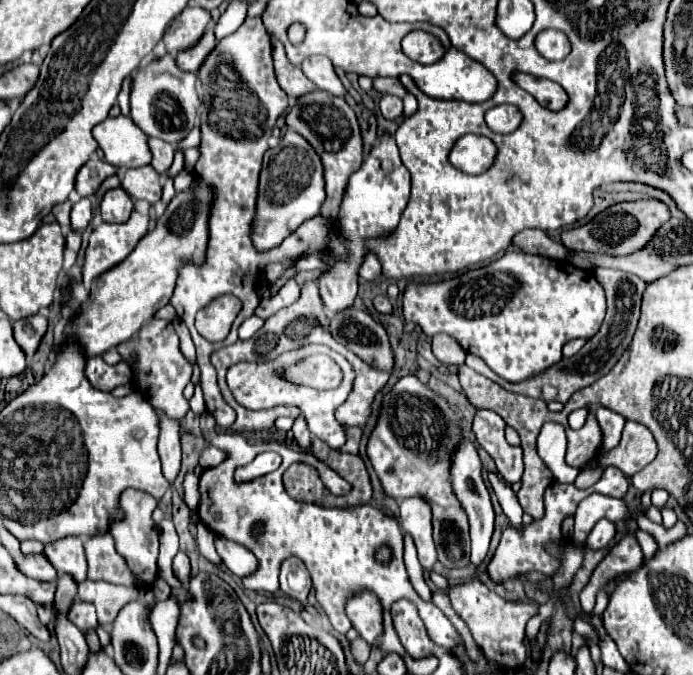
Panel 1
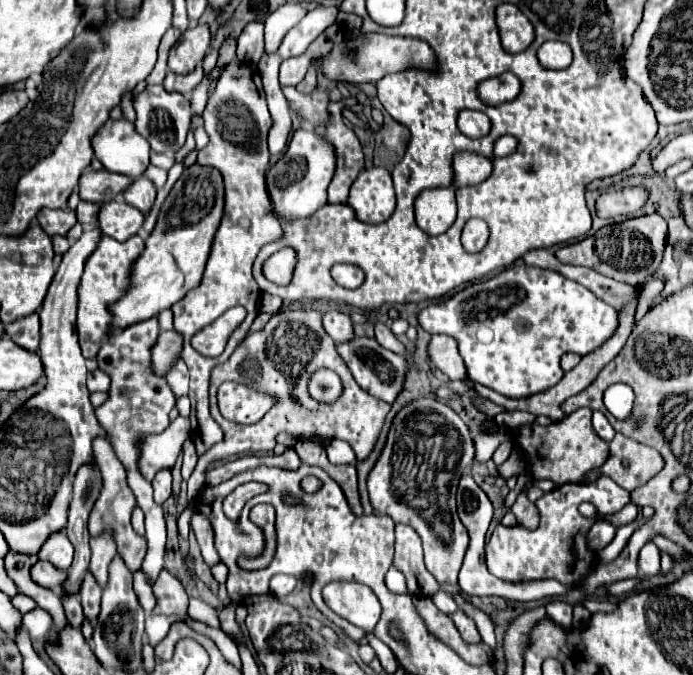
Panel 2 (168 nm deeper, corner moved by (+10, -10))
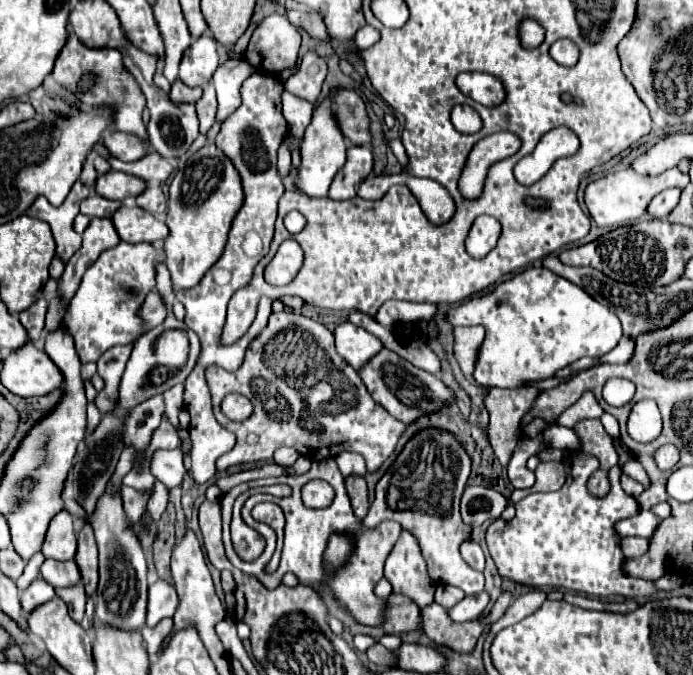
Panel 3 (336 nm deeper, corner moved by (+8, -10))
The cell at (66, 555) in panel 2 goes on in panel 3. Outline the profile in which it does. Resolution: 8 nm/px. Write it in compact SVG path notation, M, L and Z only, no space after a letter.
M63 510L49 524L47 538L43 544L43 556L63 562L63 560L73 560L75 550L77 550L77 534L73 518Z

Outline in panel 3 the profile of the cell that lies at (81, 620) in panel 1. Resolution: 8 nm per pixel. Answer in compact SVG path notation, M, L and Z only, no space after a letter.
M75 584L75 586L69 586L69 588L57 588L55 594L69 606L71 618L75 622L81 622L83 614L85 614L85 602L87 602L83 584Z

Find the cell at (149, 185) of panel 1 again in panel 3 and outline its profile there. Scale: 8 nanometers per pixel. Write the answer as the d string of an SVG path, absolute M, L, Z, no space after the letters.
M155 182L147 184L145 192L141 192L137 196L137 206L163 220L165 218L165 210L167 210L167 200L165 200L165 194L159 188L159 184L155 184Z

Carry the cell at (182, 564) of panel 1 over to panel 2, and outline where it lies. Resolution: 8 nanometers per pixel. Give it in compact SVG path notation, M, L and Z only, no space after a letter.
M161 570L153 584L153 594L157 598L157 606L153 608L153 614L181 614L187 616L187 606L189 606L189 596L185 594L181 582L169 574L167 570Z

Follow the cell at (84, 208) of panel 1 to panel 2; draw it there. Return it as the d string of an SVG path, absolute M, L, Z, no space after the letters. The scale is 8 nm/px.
M81 200L77 206L77 220L81 224L97 224L97 214L99 214L99 206L93 202L85 202Z

